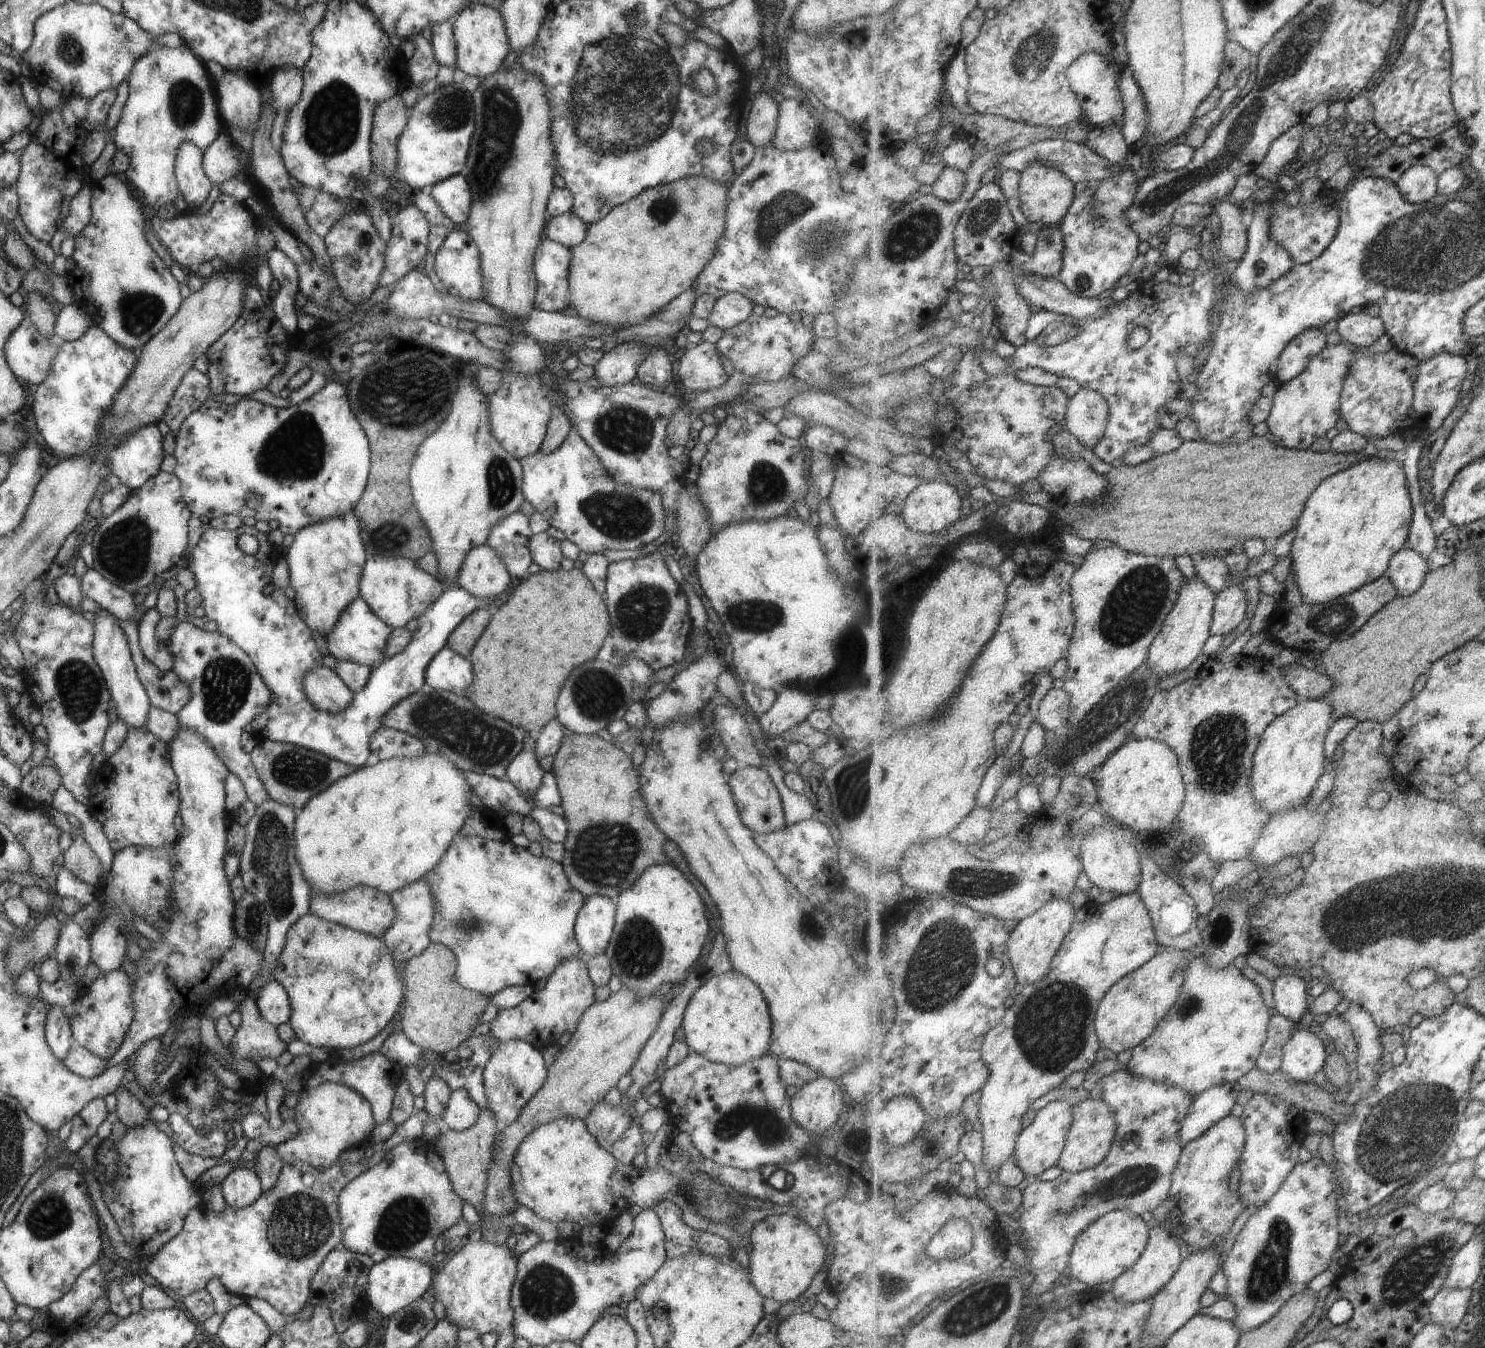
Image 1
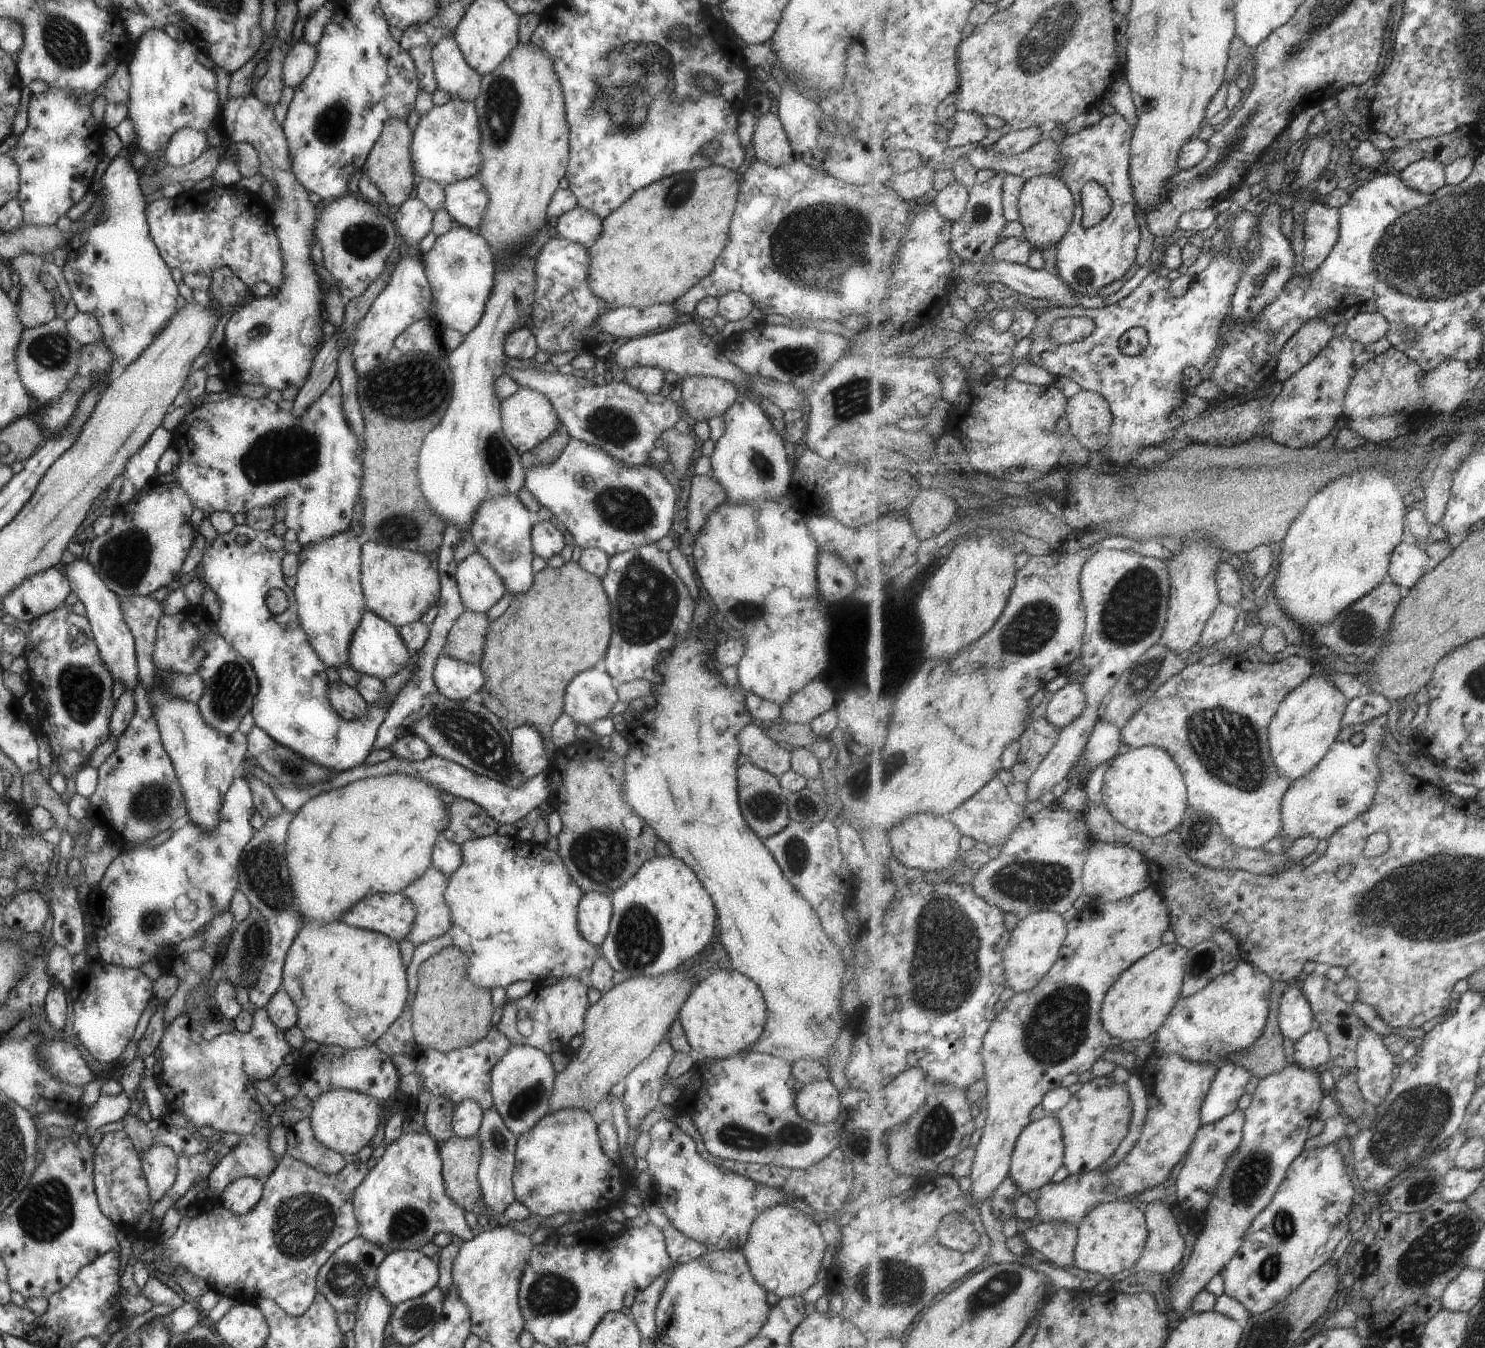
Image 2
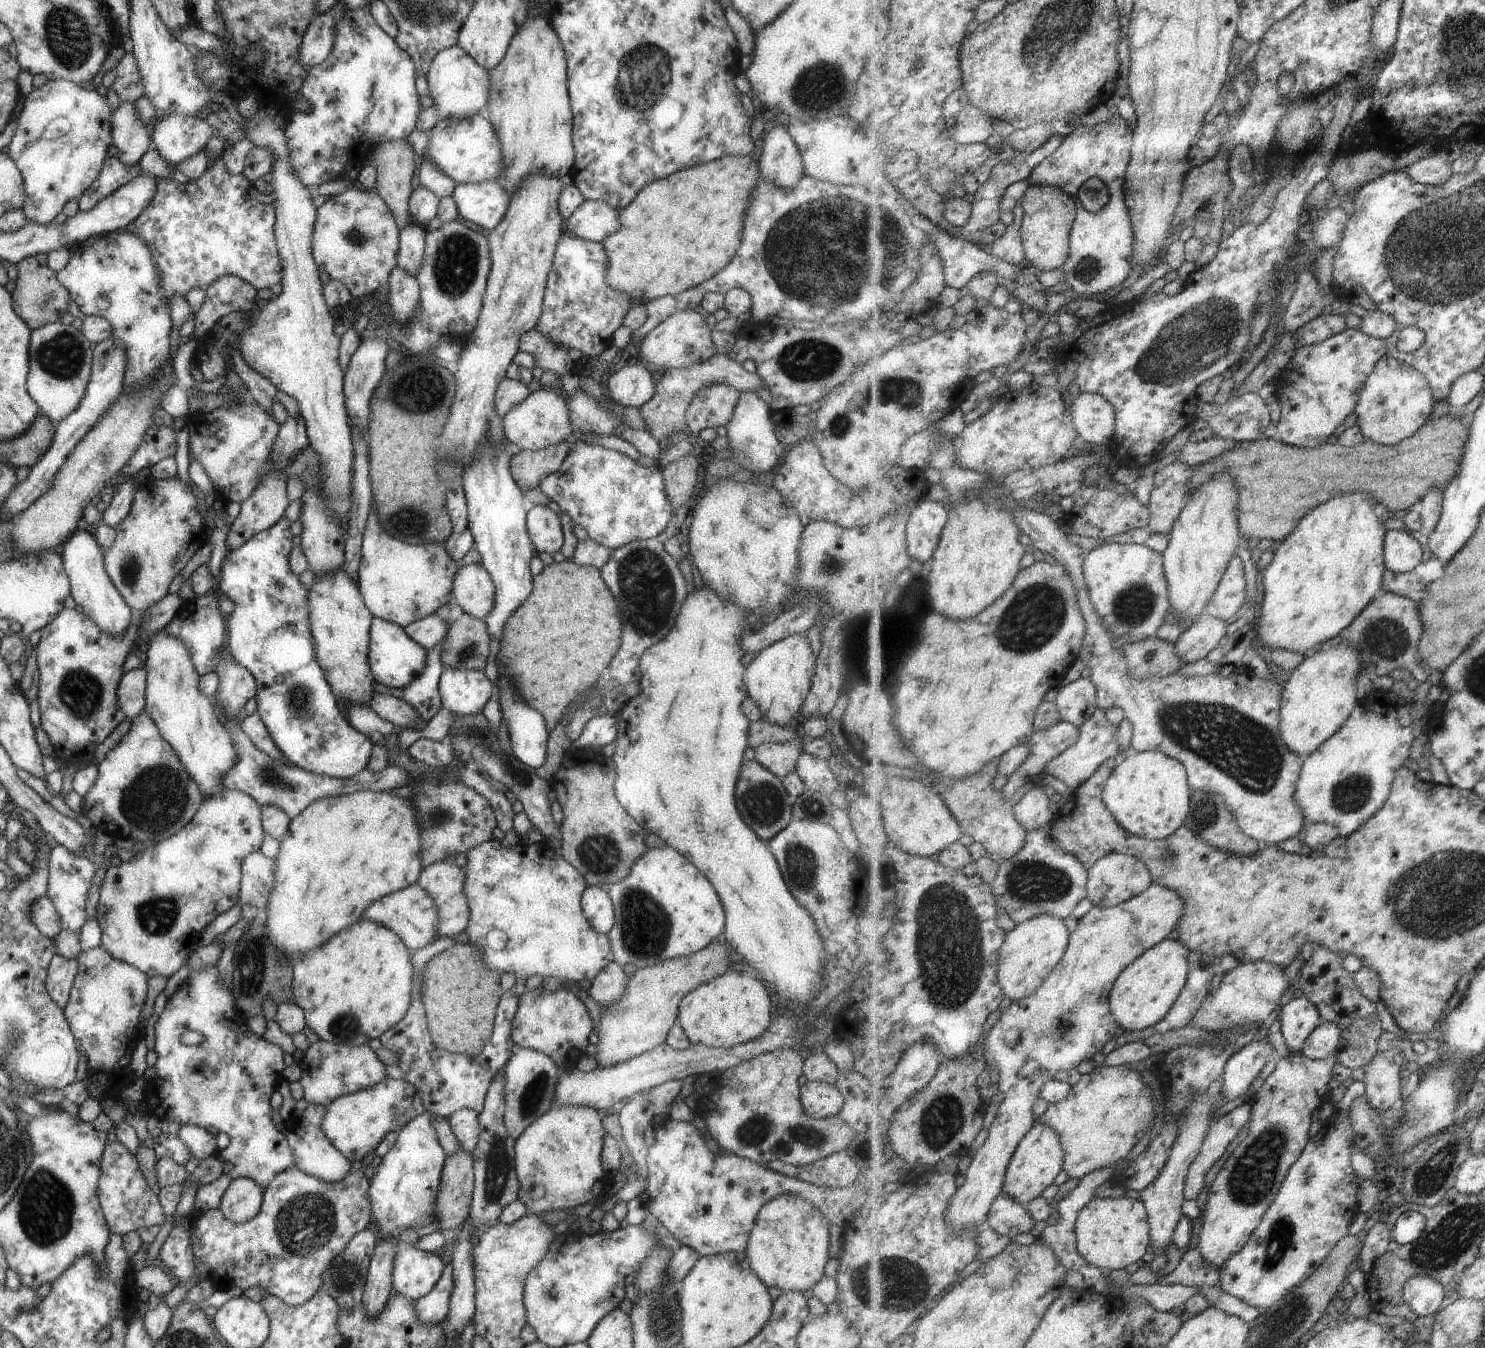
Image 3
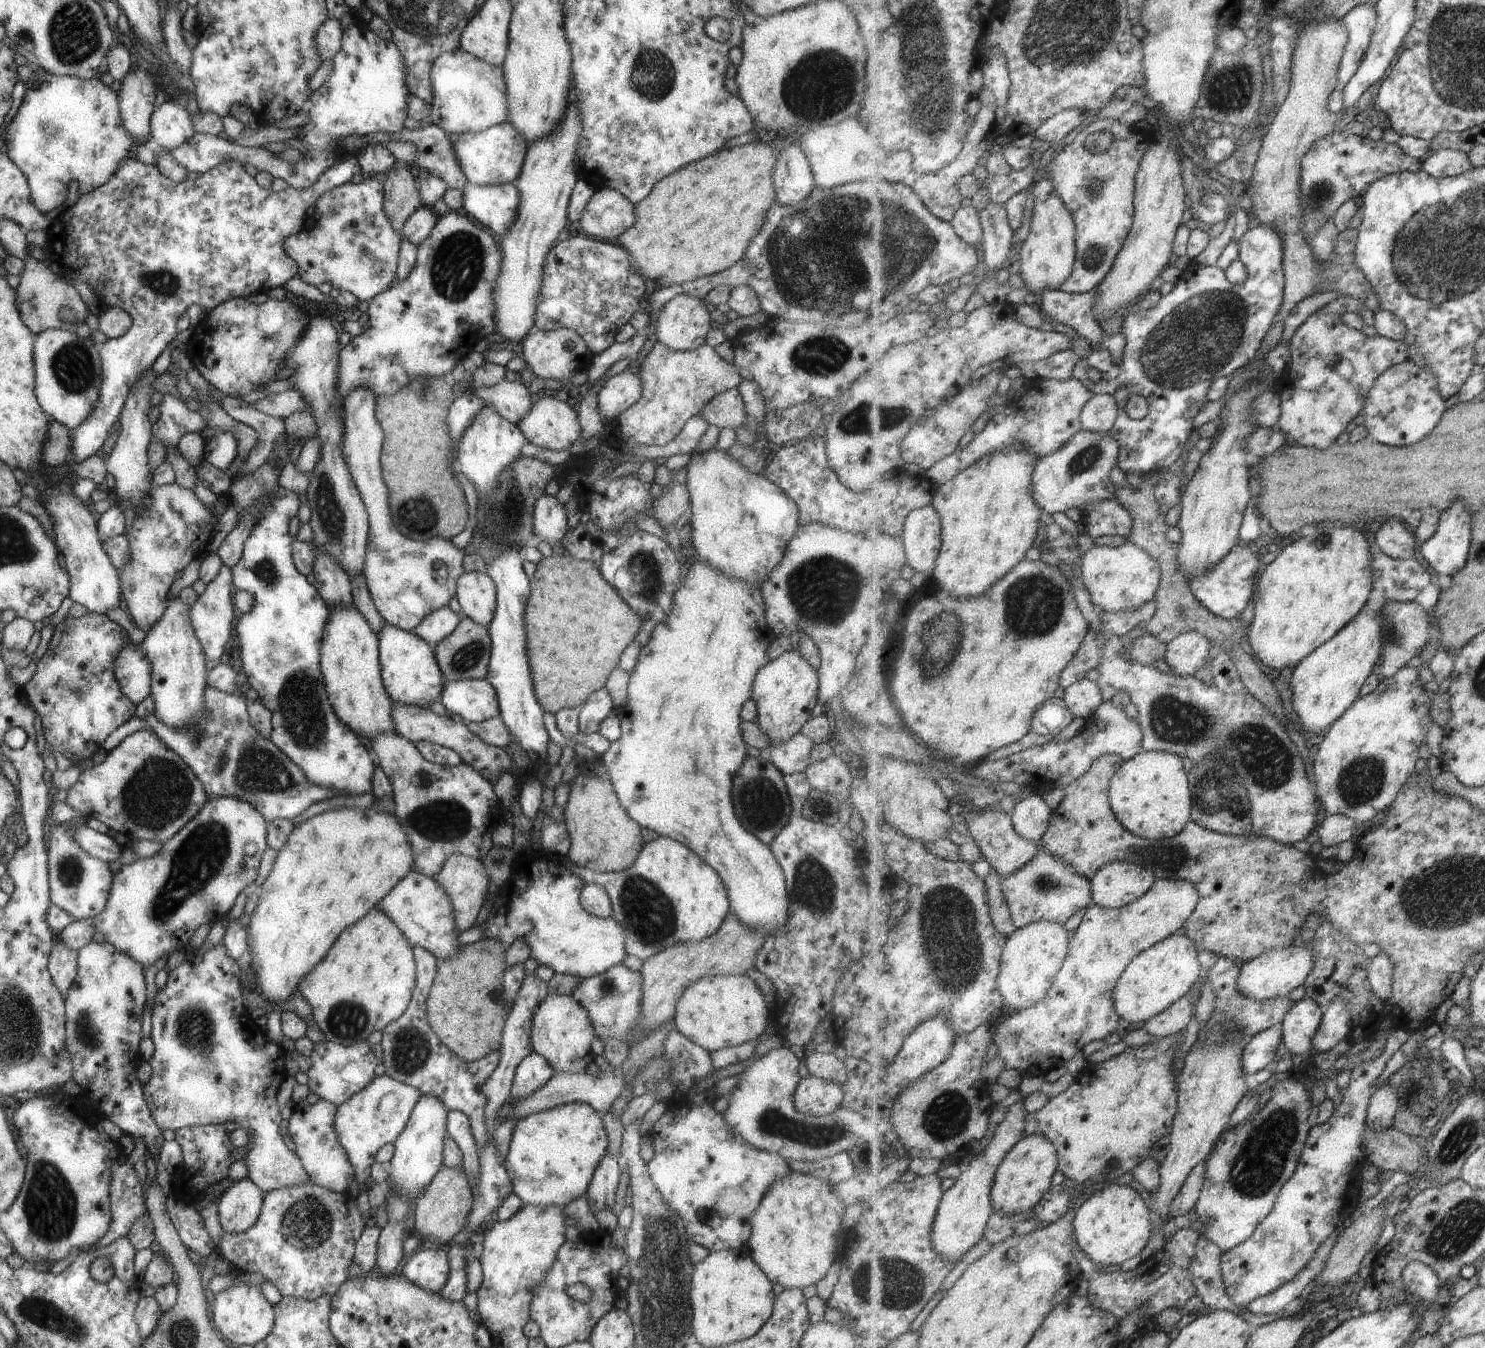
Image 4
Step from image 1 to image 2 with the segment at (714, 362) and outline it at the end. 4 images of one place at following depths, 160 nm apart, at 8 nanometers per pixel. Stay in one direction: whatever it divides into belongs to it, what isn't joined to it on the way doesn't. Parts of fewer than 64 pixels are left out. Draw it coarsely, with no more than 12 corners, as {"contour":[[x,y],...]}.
{"contour":[[682,378],[679,406],[696,423],[721,416],[738,394],[725,379]]}

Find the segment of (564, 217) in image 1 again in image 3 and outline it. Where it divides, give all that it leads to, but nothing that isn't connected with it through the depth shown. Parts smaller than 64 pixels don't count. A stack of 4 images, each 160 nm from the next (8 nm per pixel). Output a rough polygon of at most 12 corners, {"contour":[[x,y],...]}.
{"contour":[[585,199],[566,218],[566,228],[586,241],[618,229],[618,210]]}

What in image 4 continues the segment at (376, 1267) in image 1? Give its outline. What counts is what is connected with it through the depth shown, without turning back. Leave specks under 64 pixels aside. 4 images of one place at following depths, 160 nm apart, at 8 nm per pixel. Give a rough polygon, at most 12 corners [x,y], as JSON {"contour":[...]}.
{"contour":[[445,1247],[419,1248],[398,1273],[429,1294],[447,1280]]}

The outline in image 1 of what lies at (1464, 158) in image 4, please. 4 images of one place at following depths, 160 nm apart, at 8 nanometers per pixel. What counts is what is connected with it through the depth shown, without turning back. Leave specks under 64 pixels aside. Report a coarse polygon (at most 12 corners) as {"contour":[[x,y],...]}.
{"contour":[[1413,167],[1396,184],[1412,204],[1438,196],[1438,176]]}

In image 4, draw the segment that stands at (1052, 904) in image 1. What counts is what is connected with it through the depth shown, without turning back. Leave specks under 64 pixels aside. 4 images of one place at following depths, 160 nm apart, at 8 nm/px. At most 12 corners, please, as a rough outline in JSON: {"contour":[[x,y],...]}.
{"contour":[[1038,921],[1008,938],[1005,1006],[1043,1001],[1068,958],[1063,925]]}

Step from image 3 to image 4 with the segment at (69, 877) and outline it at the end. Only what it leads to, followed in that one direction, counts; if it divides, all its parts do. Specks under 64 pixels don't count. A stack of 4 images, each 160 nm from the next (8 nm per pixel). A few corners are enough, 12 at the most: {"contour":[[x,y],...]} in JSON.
{"contour":[[47,825],[50,904],[74,920],[106,905],[112,874],[70,827]]}

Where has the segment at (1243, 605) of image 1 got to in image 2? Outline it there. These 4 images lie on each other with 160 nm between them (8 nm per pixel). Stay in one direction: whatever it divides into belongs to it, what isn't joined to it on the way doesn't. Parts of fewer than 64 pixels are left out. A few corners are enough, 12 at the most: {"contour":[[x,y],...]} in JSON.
{"contour":[[1221,602],[1199,646],[1210,649],[1232,635],[1238,608]]}

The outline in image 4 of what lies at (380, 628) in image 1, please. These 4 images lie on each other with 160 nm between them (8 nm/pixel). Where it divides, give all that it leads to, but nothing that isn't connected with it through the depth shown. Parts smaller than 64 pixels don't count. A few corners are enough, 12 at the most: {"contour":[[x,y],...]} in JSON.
{"contour":[[384,623],[379,672],[391,702],[423,706],[444,679],[434,650]]}

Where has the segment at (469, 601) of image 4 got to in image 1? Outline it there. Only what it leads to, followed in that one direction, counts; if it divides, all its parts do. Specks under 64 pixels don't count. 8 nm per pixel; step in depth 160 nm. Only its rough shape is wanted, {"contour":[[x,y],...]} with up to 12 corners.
{"contour":[[483,544],[465,554],[454,585],[477,598],[510,580],[499,554]]}

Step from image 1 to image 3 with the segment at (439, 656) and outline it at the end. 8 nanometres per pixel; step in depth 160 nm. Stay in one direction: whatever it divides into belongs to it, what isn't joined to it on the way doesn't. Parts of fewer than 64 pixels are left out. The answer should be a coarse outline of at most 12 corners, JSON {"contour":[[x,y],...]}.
{"contour":[[443,666],[440,706],[477,715],[491,696],[484,671]]}

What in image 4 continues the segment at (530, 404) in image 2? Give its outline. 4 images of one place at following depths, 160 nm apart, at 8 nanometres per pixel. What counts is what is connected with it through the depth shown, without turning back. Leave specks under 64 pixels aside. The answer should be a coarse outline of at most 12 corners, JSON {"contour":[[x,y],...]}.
{"contour":[[548,392],[517,430],[537,448],[565,450],[580,438],[576,413]]}

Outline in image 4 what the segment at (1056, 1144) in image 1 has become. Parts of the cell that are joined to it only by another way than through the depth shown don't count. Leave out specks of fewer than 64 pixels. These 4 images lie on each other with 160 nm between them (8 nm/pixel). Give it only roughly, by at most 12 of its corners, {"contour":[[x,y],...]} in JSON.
{"contour":[[1043,1135],[1023,1137],[1001,1162],[994,1213],[1033,1212],[1060,1159]]}

